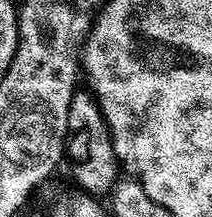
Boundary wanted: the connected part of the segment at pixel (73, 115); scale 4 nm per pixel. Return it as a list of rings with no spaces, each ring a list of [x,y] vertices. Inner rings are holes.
[[[76,92],[72,94],[67,129],[69,133],[65,143],[65,162],[66,165],[71,165],[71,178],[79,185],[76,187],[82,193],[92,196],[110,195],[111,191],[115,189],[116,182],[120,181],[121,167],[115,158],[115,141],[111,138],[111,129],[108,128],[107,121],[104,120],[103,113],[99,110],[99,105],[95,103],[95,99],[90,93]]]

